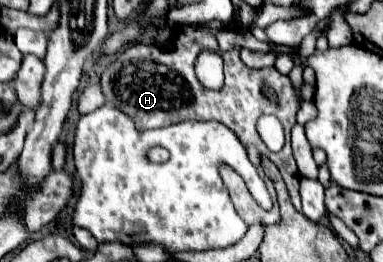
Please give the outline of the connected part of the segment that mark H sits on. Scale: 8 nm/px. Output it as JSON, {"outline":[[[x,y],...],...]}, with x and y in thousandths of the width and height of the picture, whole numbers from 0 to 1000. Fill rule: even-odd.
{"outline":[[[540,92],[540,99],[467,99],[467,115],[457,122],[452,145],[452,191],[446,198],[420,198],[410,176],[384,176],[373,160],[342,168],[326,183],[326,198],[269,275],[264,290],[264,344],[274,359],[274,374],[311,412],[316,427],[326,427],[363,496],[384,496],[384,489],[420,489],[420,481],[441,481],[473,458],[567,458],[582,466],[587,481],[598,481],[603,496],[614,496],[614,511],[624,511],[629,542],[645,557],[655,611],[666,626],[666,641],[676,641],[676,672],[692,687],[697,721],[702,725],[713,790],[708,809],[681,802],[650,748],[634,687],[598,634],[580,626],[572,660],[582,683],[585,706],[598,733],[598,756],[614,786],[614,809],[640,840],[640,855],[728,855],[728,779],[723,771],[723,740],[713,695],[692,672],[687,656],[687,603],[702,603],[734,656],[744,702],[749,702],[749,733],[760,748],[760,779],[786,802],[786,763],[781,763],[781,656],[775,656],[775,626],[760,580],[760,489],[770,481],[770,435],[781,420],[781,389],[770,374],[770,344],[765,321],[755,305],[755,290],[728,282],[713,252],[708,260],[681,260],[681,267],[655,267],[645,260],[629,229],[624,229],[624,191],[603,191],[603,198],[577,198],[567,183],[561,137],[556,122],[577,115],[572,92]],[[530,191],[556,191],[572,198],[582,237],[587,237],[587,321],[572,344],[546,344],[535,336],[514,290],[509,290],[509,229],[520,214],[520,198]],[[687,344],[713,344],[713,359],[723,366],[723,382],[702,382]],[[681,435],[718,435],[739,489],[744,489],[744,550],[734,580],[713,588],[697,573],[697,557],[681,542],[676,511],[666,504],[666,466]]]}

